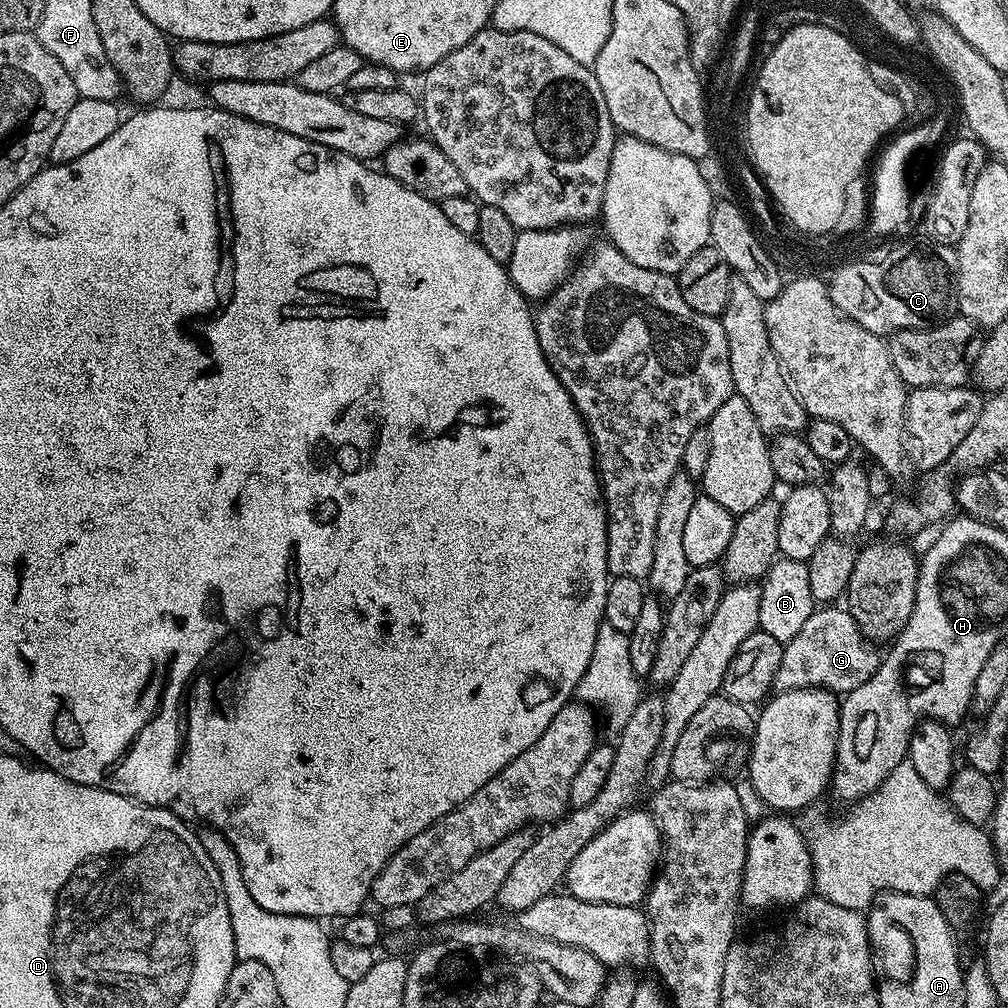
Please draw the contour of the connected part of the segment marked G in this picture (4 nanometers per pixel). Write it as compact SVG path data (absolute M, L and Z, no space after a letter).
M817 607L812 616L806 618L806 626L784 645L782 666L778 666L778 674L774 674L772 687L776 692L824 688L837 694L850 693L878 670L882 652L876 648L879 647L858 630L858 622L854 622L847 607Z

